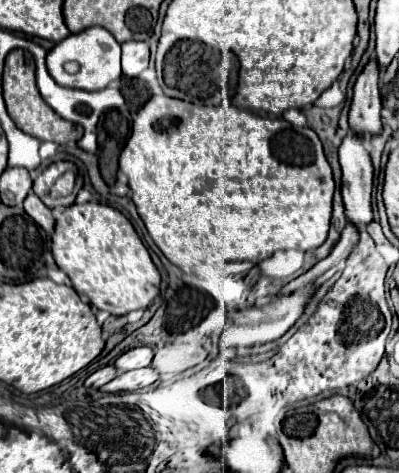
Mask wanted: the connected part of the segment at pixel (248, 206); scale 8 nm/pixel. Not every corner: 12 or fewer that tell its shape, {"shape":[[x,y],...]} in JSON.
{"shape":[[154,96],[120,170],[162,254],[324,244],[318,134]]}

